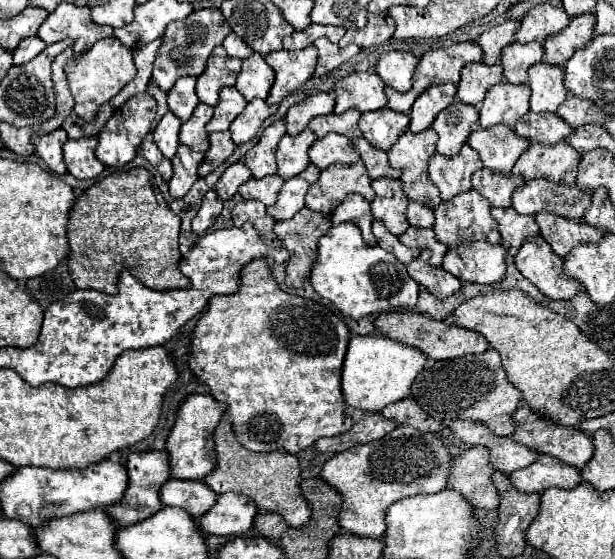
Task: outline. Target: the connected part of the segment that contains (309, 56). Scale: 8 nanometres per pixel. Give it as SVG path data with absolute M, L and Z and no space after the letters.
M309 46L305 50L279 50L265 56L265 62L275 70L275 84L267 96L269 104L279 104L285 96L305 84L315 70L317 50Z

